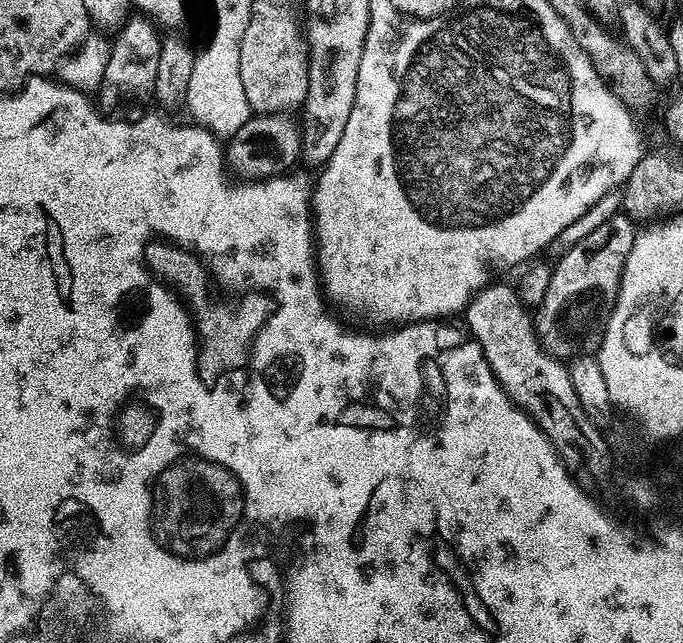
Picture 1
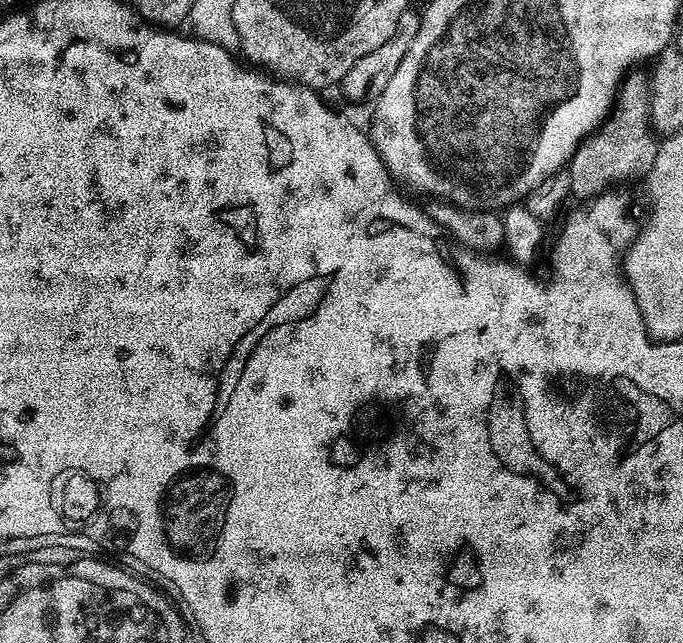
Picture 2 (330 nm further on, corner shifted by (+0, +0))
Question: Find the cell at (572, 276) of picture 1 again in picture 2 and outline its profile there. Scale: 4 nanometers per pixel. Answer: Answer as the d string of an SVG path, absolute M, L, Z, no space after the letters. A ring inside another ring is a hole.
M632 70L620 81L620 91L616 93L616 102L607 120L578 145L572 155L566 171L572 176L573 197L580 202L605 195L615 184L624 184L627 180L643 181L658 158L657 133L652 127L652 86L647 71Z

